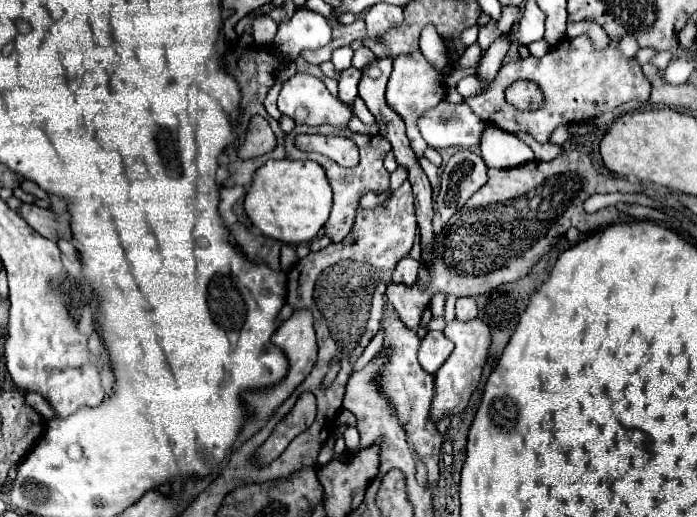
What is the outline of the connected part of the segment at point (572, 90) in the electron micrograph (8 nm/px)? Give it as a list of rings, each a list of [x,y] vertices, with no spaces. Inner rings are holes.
[[[576,37],[576,39],[560,41],[556,47],[552,47],[540,59],[530,55],[526,59],[518,59],[516,63],[502,65],[498,69],[498,75],[492,81],[490,89],[482,95],[470,97],[466,103],[486,123],[492,123],[510,133],[526,131],[538,143],[548,143],[552,131],[558,125],[570,125],[570,123],[578,123],[582,119],[592,119],[606,111],[616,109],[618,105],[622,105],[626,101],[648,101],[648,97],[650,97],[648,79],[644,77],[636,59],[622,57],[622,53],[618,51],[616,39],[610,41],[608,49],[596,51],[588,37]],[[518,79],[530,79],[540,85],[540,89],[544,93],[542,109],[518,111],[506,103],[504,91],[508,85],[512,85]]]

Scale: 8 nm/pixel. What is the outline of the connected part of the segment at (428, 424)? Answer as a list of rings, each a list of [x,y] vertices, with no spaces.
[[[384,317],[382,327],[386,329],[384,347],[390,347],[392,353],[390,353],[390,363],[386,365],[386,371],[380,377],[382,379],[380,389],[386,397],[390,397],[390,403],[394,405],[400,423],[404,425],[406,433],[412,439],[414,451],[422,457],[422,461],[428,469],[428,483],[436,483],[438,481],[440,447],[442,447],[444,437],[436,429],[436,423],[430,421],[430,403],[434,399],[434,377],[430,373],[426,373],[418,363],[416,355],[418,355],[420,339],[416,337],[416,333],[410,333],[400,319],[392,319],[392,317]]]

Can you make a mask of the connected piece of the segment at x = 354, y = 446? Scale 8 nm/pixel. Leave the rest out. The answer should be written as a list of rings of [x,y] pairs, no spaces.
[[[348,427],[348,429],[344,431],[344,439],[346,439],[346,447],[348,447],[348,451],[356,453],[356,451],[358,451],[358,447],[360,447],[358,429],[356,429],[356,427]]]

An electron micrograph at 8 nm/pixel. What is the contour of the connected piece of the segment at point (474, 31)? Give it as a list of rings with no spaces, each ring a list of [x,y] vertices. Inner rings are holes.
[[[478,25],[464,29],[464,31],[458,35],[458,41],[460,41],[464,47],[470,47],[470,45],[474,45],[474,43],[476,43],[476,39],[478,39],[478,29],[480,29]]]

